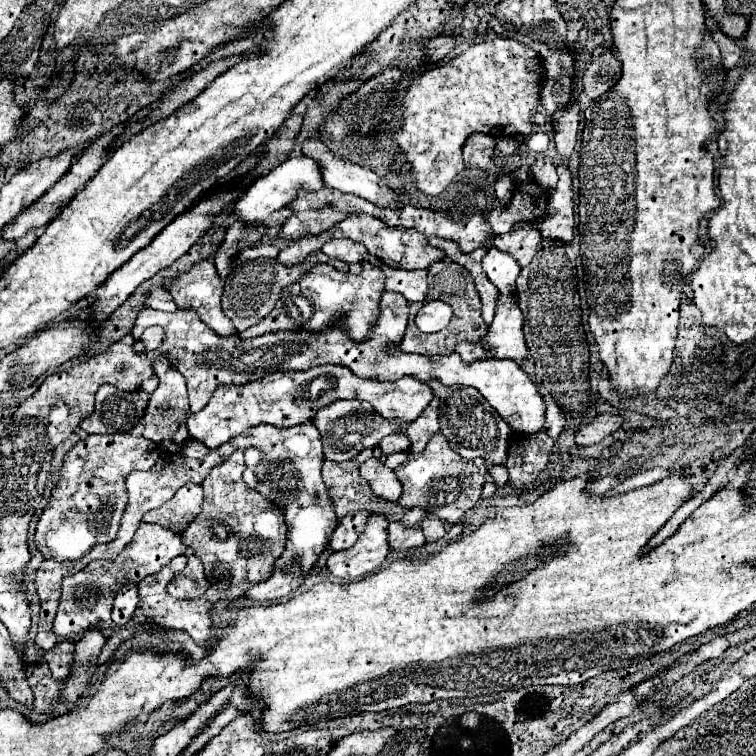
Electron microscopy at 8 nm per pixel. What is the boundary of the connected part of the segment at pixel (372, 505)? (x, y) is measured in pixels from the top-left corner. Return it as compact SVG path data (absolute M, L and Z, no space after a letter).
M375 446L375 448L367 448L363 450L357 458L353 458L351 462L341 462L341 464L335 464L331 460L325 460L323 464L323 482L329 490L329 496L333 500L333 506L335 506L335 514L339 516L339 520L347 514L347 512L353 512L353 510L367 510L367 512L381 512L381 514L389 514L393 516L395 520L401 520L405 522L407 526L415 526L419 524L427 512L423 512L423 508L399 508L399 504L387 504L387 500L379 500L375 494L371 494L371 486L367 484L367 480L363 480L363 476L359 476L359 468L363 466L363 462L367 462L369 458L381 458L381 450Z

